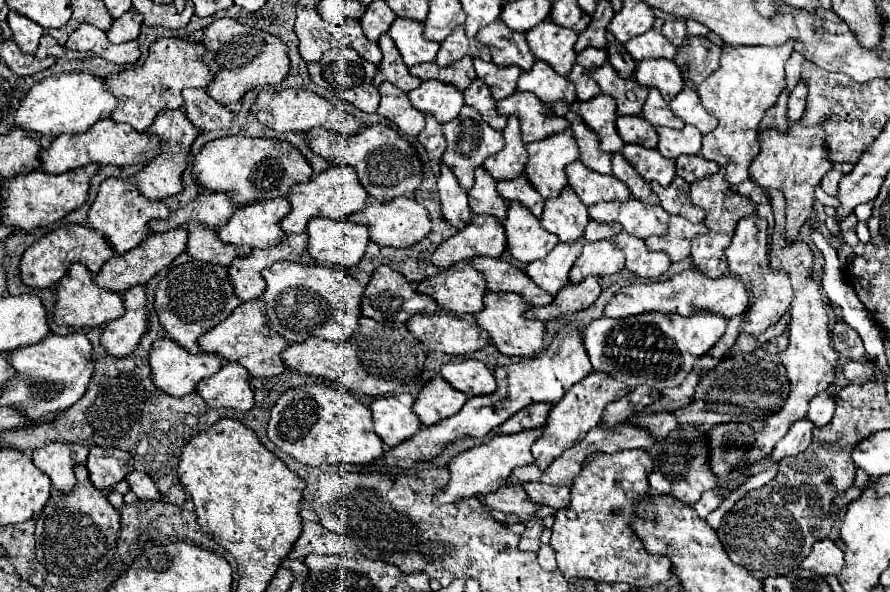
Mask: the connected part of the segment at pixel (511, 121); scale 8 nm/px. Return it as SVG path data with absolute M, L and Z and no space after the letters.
M508 118L508 126L502 130L504 140L506 140L504 150L492 154L484 162L484 168L496 180L516 178L524 172L524 166L528 162L528 152L526 152L526 144L522 142L522 134L520 134L518 126L520 126L518 118Z

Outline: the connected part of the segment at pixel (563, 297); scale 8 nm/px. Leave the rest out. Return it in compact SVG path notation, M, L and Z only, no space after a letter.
M590 276L578 284L566 284L556 296L554 302L548 306L532 306L530 310L526 310L526 318L532 320L552 320L570 312L578 312L588 308L592 302L596 302L596 298L600 296L602 286L598 282L598 276Z

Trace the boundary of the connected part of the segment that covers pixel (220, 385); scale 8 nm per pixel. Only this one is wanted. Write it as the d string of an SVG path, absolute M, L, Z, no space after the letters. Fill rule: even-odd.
M226 362L220 372L204 378L198 384L198 394L210 408L234 408L250 410L254 406L254 392L250 390L250 374L238 362Z

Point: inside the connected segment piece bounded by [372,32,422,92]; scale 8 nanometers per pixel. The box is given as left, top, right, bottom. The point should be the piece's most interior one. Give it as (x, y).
(392, 68)

